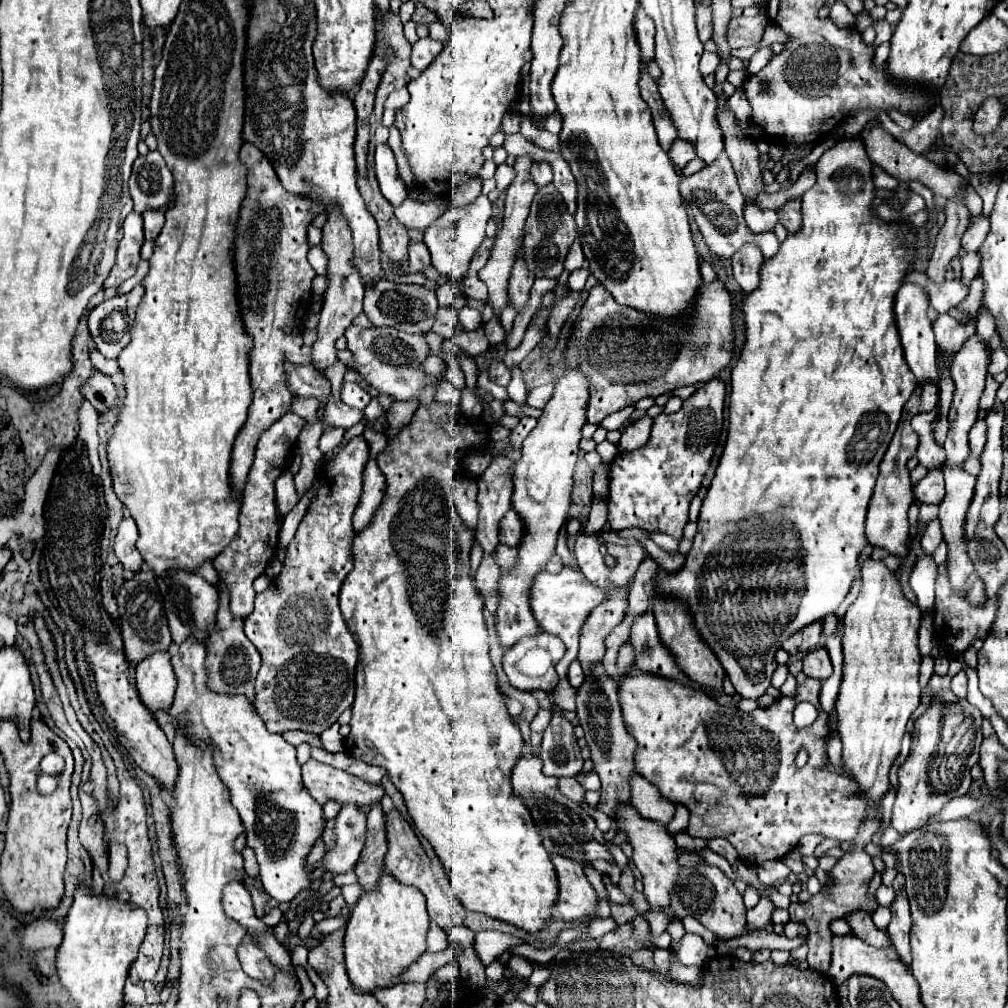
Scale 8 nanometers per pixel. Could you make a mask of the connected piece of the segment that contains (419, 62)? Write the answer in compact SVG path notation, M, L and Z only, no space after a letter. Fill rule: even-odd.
M429 37L417 39L417 41L413 43L413 51L411 51L411 65L413 65L415 69L419 69L419 71L427 69L429 63L441 53L441 47L443 47L441 41L433 41L433 39L429 39Z

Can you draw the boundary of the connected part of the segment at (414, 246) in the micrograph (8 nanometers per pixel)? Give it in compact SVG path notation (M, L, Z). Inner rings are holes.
M411 243L409 245L409 267L407 273L423 273L425 267L431 265L429 251L423 243Z

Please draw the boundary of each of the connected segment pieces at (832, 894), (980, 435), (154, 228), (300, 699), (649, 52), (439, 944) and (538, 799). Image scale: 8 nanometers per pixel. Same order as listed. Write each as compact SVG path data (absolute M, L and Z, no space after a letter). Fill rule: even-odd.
M873 809L873 813L867 811L867 817L861 821L859 831L853 845L853 851L845 853L843 859L837 861L837 865L829 871L831 875L831 887L819 891L817 895L811 895L809 901L805 903L791 903L789 905L789 917L791 921L799 921L803 925L807 925L809 929L809 939L807 939L807 947L809 947L809 955L807 955L807 963L813 971L817 973L827 973L829 971L829 963L831 963L831 931L829 931L829 923L833 919L841 919L845 917L845 913L851 913L851 909L869 909L871 913L879 907L877 901L873 897L867 895L867 887L871 877L875 875L875 867L871 863L871 857L863 851L863 845L871 841L873 833L879 829L881 825L881 809ZM865 821L873 821L873 825L865 825Z
M985 419L977 421L969 433L969 449L971 449L971 455L979 457L981 451L983 451L983 445L987 441L987 425L985 425Z
M145 211L143 221L145 221L145 239L155 239L163 229L165 213L161 213L161 211Z
M353 439L341 453L337 453L319 467L319 473L313 481L313 485L317 485L317 497L307 509L307 515L303 517L295 539L287 547L285 567L271 581L267 591L257 593L255 609L245 619L245 635L261 655L261 669L255 681L253 705L265 727L273 733L285 733L289 729L321 733L331 727L337 717L347 707L351 707L355 699L357 643L341 617L337 599L343 579L347 577L347 573L353 571L351 547L355 529L351 525L351 517L363 493L363 471L367 461L369 449L365 439Z
M637 9L637 41L641 45L641 57L651 59L653 57L653 37L655 37L655 25L645 15L643 9Z
M431 921L431 929L427 933L427 949L425 953L439 953L439 951L445 951L447 947L447 937L445 937L445 931Z
M523 755L523 759L513 769L511 783L513 783L513 791L517 793L517 797L521 797L525 803L529 803L529 811L533 813L533 819L537 821L545 849L551 855L569 857L583 865L591 865L597 859L611 863L613 861L611 851L595 837L595 819L589 813L585 813L583 809L579 809L577 803L573 803L571 799L561 795L557 791L557 777L543 775L541 767L543 765L541 765L539 757Z

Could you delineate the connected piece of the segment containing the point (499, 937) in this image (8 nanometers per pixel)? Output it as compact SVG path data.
M479 931L475 935L475 953L481 959L483 965L489 965L499 959L501 953L505 953L511 945L519 943L515 937L509 937L501 931Z

